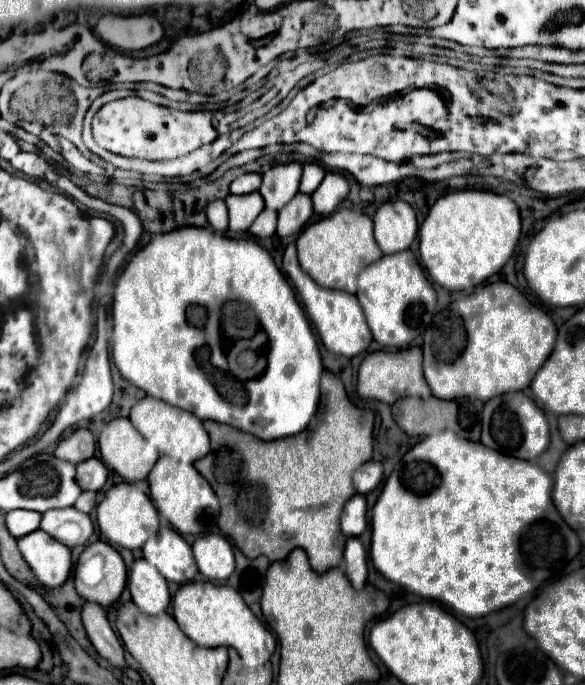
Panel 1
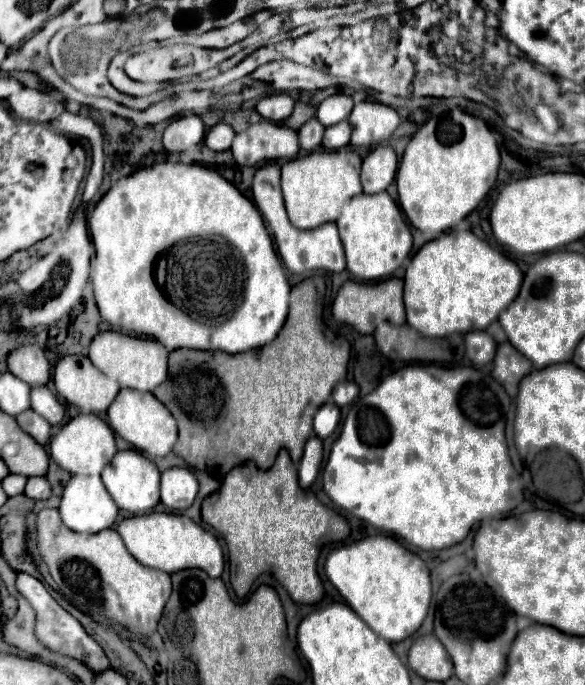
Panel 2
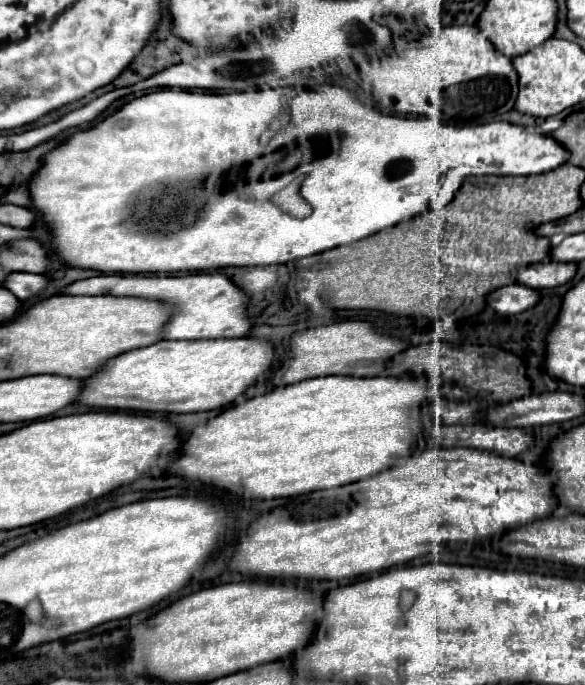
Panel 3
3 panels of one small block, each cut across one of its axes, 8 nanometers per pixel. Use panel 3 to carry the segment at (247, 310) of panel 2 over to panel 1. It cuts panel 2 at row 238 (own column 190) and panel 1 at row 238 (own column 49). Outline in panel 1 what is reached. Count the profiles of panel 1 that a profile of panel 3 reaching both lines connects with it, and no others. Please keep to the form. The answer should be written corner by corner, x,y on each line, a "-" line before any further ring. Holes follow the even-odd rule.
196,226
160,234
128,262
116,282
112,298
112,360
120,374
134,386
142,388
148,396
160,398
176,408
192,412
200,420
232,424
234,428
250,432
260,440
280,440
284,436
300,434
316,416
320,404
320,378
324,372
318,342
302,306
296,300
292,286
286,282
272,256
260,244
250,240
220,238
214,232
-
226,302
244,302
246,306
250,306
260,326
268,334
268,366
262,378
254,382
244,382
244,390
248,394
248,404
244,408
238,408
220,392
222,384
224,388
232,388
232,380
222,380
222,376
228,376
222,374
222,364
228,362
222,350
222,334
218,328
-
190,306
208,308
210,322
214,322
214,326
192,326
186,314

